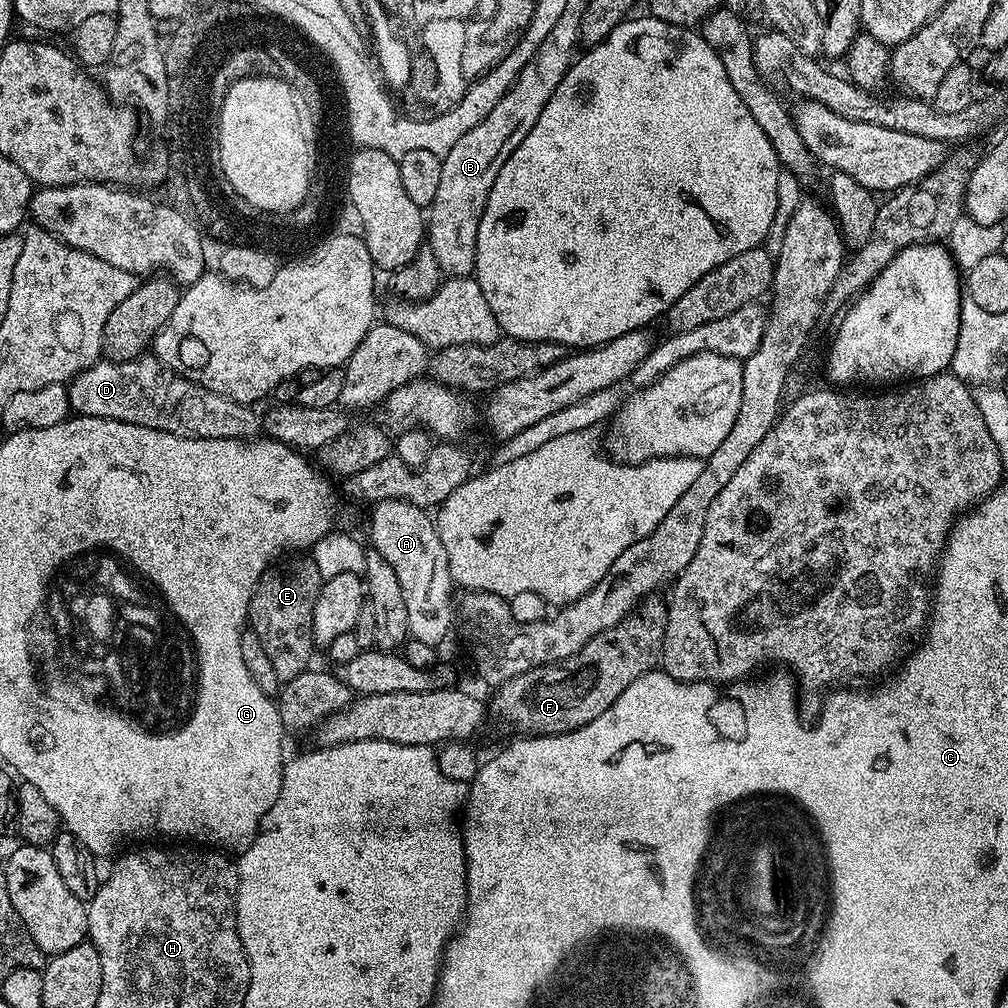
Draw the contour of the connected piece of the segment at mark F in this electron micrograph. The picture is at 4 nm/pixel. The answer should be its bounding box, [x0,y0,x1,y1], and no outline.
[490,598,668,734]

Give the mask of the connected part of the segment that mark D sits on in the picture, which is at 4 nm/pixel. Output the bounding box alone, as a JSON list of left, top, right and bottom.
[68,354,262,440]

